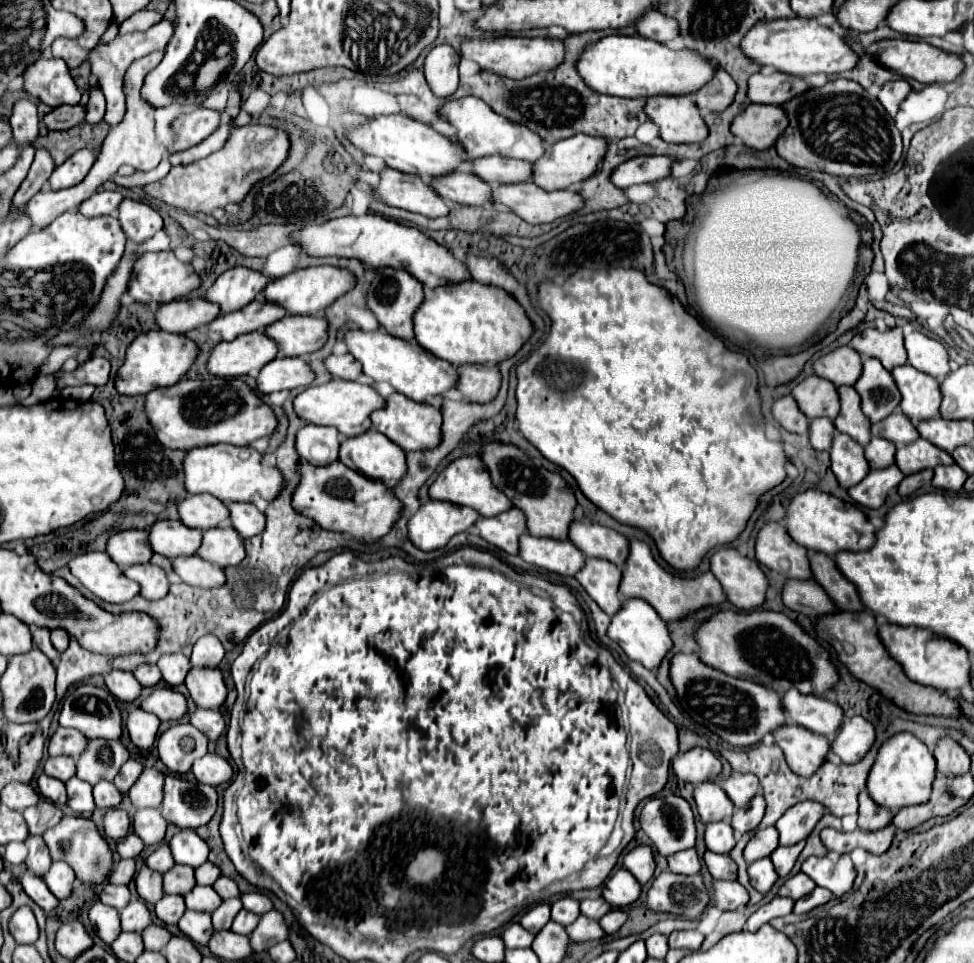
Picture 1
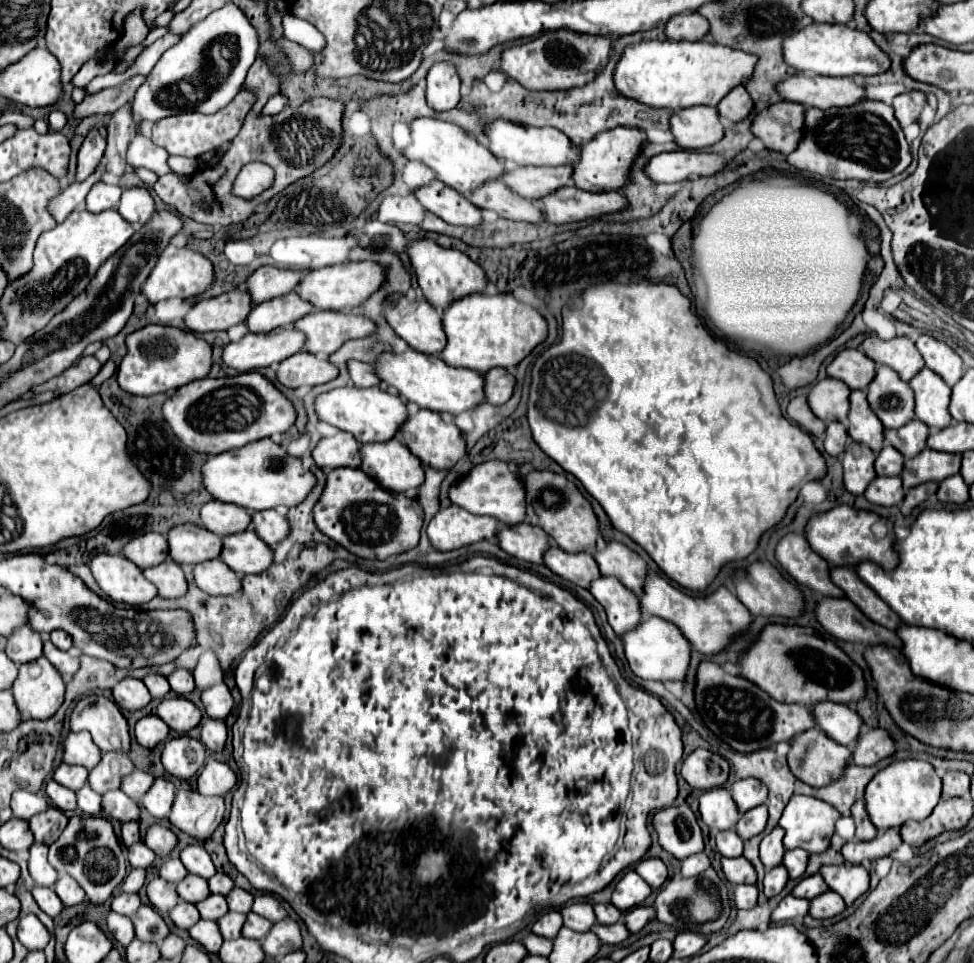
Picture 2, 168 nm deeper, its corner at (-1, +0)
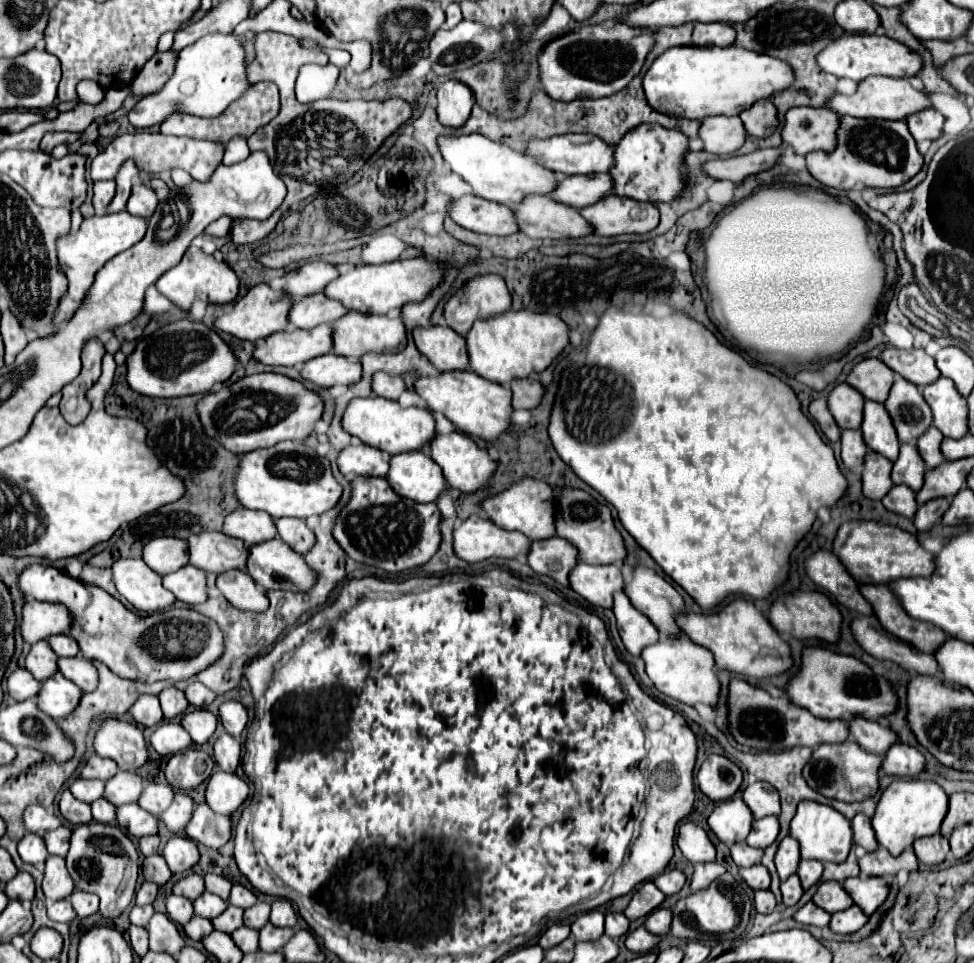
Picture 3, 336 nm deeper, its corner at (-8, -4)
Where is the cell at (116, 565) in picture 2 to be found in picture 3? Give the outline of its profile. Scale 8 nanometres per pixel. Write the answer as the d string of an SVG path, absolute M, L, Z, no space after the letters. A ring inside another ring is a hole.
M118 559L112 565L114 585L138 611L162 611L176 597L162 585L162 577L152 571L142 559Z

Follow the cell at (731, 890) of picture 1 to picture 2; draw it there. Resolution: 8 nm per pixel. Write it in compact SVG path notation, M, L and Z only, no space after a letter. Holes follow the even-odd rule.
M735 885L733 901L737 909L751 909L757 905L757 887L755 885Z

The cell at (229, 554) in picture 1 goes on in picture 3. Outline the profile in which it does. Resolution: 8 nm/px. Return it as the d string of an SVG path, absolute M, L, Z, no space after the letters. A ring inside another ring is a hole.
M270 539L258 545L250 547L250 559L248 559L248 573L250 577L264 589L284 589L284 591L310 591L312 583L316 583L316 571L312 571L306 563L304 557L292 551L282 539Z

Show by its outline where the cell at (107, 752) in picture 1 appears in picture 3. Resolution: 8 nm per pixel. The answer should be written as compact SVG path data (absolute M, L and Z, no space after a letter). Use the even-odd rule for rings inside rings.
M120 771L116 777L106 781L104 799L108 799L112 805L120 807L124 803L138 803L142 791L142 779L136 773Z

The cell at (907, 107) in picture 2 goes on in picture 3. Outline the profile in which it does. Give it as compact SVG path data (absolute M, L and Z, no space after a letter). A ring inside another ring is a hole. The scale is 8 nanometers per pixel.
M926 109L926 111L920 111L918 115L910 115L906 123L916 141L924 141L924 139L934 141L942 135L944 115L938 113L936 109Z

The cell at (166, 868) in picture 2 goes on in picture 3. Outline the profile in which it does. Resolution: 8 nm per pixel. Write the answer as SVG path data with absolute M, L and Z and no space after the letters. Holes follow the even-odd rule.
M196 873L180 879L180 881L174 885L174 895L182 895L182 897L186 897L186 899L190 899L190 901L198 899L204 891L206 891L206 887L204 887L204 877L202 877L202 875L196 875Z

